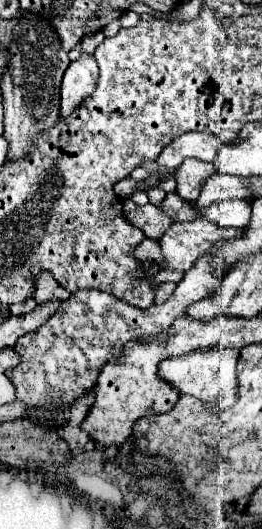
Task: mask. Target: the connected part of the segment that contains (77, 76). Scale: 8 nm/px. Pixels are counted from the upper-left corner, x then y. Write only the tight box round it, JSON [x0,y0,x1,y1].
[61,53,99,117]

